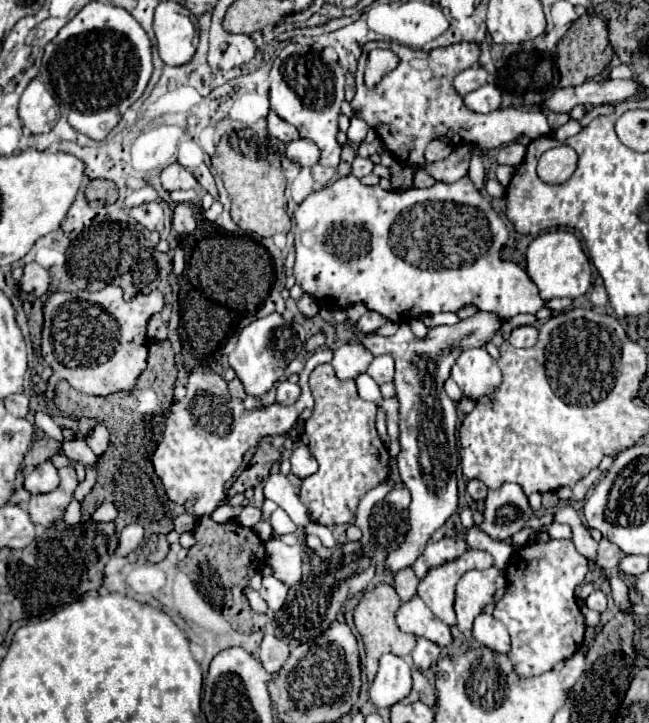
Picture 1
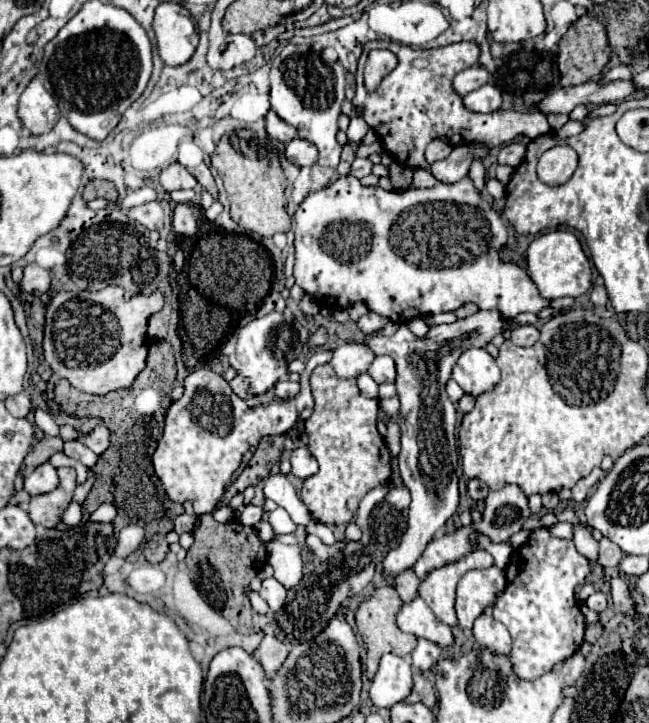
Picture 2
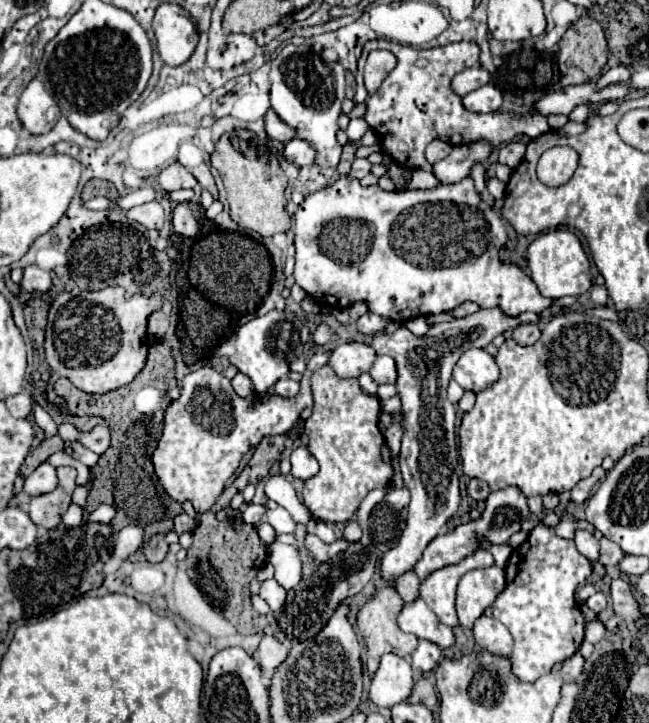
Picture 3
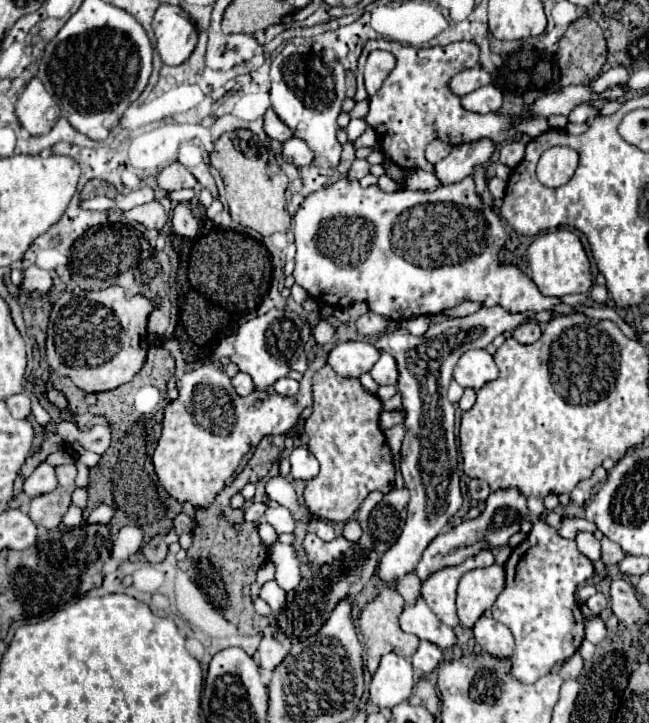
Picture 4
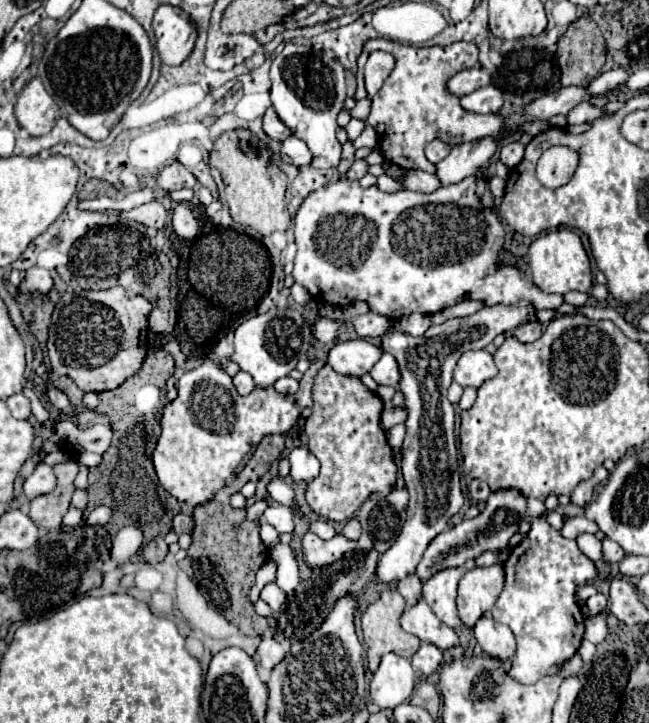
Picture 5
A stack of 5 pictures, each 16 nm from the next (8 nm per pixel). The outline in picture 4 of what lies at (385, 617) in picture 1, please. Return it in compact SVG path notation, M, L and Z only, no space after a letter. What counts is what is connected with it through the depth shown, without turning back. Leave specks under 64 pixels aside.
M384 588L378 592L378 596L368 602L362 610L360 610L360 616L358 616L358 624L360 624L360 632L364 636L364 642L366 642L366 648L368 648L368 660L366 660L366 668L370 674L376 672L378 668L378 662L382 658L384 652L396 652L398 656L412 656L418 648L418 638L412 636L412 634L406 634L400 630L398 626L398 616L404 608L404 600L402 596L394 590L394 588Z

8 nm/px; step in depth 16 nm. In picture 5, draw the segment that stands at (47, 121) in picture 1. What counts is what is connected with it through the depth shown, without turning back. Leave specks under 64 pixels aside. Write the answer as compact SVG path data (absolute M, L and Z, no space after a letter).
M32 78L20 92L14 114L24 130L32 136L48 134L60 118L60 108L46 92L40 78Z

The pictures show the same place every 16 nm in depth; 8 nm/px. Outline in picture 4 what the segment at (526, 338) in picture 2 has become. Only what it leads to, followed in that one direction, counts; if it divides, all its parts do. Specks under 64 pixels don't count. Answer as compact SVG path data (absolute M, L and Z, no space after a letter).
M526 322L526 324L520 324L514 332L512 332L512 338L520 344L534 344L538 338L540 338L540 326L534 324L534 322Z

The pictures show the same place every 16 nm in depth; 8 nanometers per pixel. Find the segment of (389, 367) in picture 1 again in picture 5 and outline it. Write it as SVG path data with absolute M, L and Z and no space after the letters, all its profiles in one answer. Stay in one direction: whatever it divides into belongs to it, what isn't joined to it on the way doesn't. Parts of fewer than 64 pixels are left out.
M382 354L382 358L374 364L374 368L370 370L370 376L378 382L378 384L388 384L388 386L398 386L400 380L400 372L398 372L398 364L390 354Z

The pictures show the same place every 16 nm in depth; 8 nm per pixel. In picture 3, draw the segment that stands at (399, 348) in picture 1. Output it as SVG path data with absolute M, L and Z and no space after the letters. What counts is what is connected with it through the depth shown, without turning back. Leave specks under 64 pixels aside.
M498 308L478 310L472 316L458 318L454 322L434 324L428 334L416 338L406 326L400 326L392 336L376 334L368 338L368 344L376 354L390 354L396 360L398 378L396 388L402 400L402 450L400 450L400 472L404 486L412 494L408 506L408 520L396 548L382 556L382 578L396 578L400 572L412 570L422 556L428 542L444 528L444 524L456 514L460 506L458 492L458 450L456 450L456 408L446 396L446 386L452 376L452 368L462 352L470 348L486 348L494 336L518 326L518 318L504 316Z

